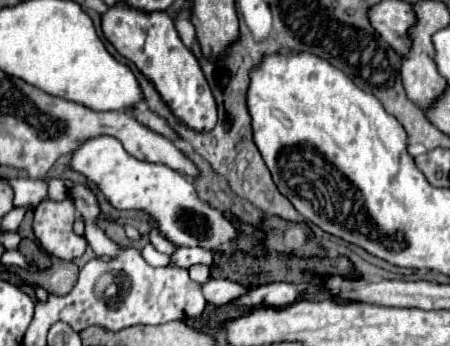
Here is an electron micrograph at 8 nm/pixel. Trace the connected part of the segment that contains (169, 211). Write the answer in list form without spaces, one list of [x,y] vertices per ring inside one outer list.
[[[109,135],[89,139],[71,157],[71,167],[93,181],[115,209],[145,209],[157,223],[159,233],[177,247],[203,247],[231,255],[235,227],[221,211],[197,199],[193,185],[175,169],[131,157],[123,145]]]

